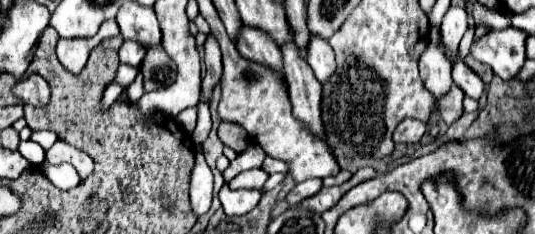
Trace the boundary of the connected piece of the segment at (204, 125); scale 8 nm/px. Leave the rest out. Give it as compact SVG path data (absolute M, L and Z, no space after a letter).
M203 97L199 99L197 109L199 109L199 119L197 119L197 127L191 135L191 139L193 139L195 145L201 145L207 139L209 131L211 131L211 111L209 111L209 103L203 101Z

